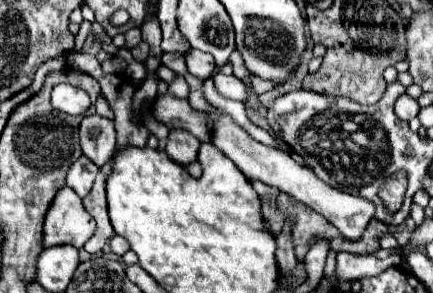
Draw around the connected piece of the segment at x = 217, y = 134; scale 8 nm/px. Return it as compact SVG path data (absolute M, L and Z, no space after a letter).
M190 73L184 75L188 85L190 85L190 93L188 93L188 103L192 109L204 113L212 125L212 143L234 161L234 165L248 177L248 179L260 179L262 183L276 187L288 195L292 195L294 199L306 203L308 207L312 207L314 211L318 211L322 217L326 217L330 223L334 223L342 235L346 239L358 239L362 235L362 231L366 229L366 225L370 223L370 219L374 217L374 205L366 203L366 199L358 199L354 195L346 195L344 191L338 191L326 183L322 183L320 179L316 179L316 175L308 169L298 165L288 153L282 153L278 149L266 147L258 141L254 141L236 121L232 121L230 115L222 113L218 107L214 107L212 103L206 101L202 85L206 79L198 79Z

